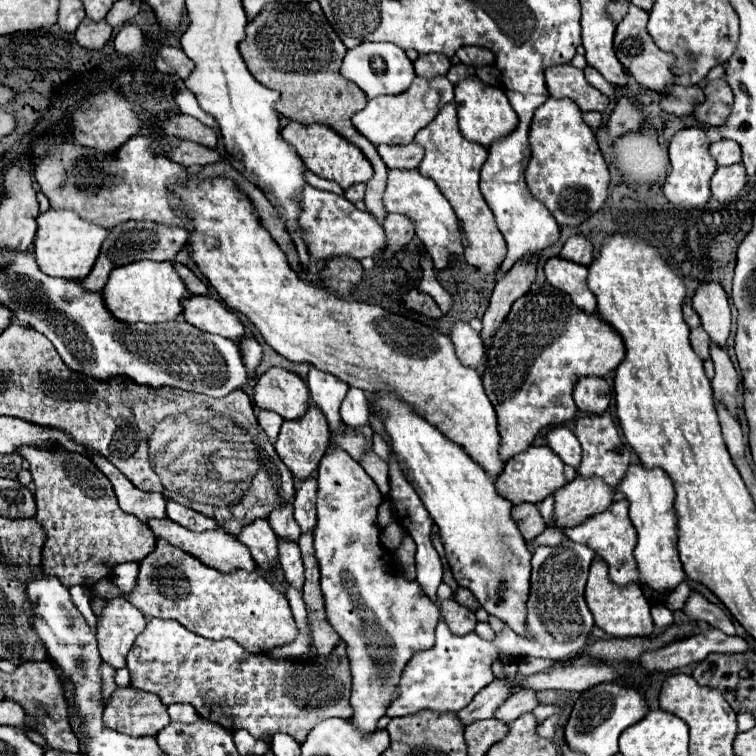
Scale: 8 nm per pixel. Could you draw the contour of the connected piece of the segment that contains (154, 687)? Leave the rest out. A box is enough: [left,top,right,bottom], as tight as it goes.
[126,618,352,742]

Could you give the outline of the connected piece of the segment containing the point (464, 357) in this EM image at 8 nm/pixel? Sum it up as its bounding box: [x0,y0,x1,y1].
[450,320,486,368]

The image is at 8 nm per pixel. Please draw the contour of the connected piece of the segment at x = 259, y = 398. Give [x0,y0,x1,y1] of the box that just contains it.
[254,368,308,420]

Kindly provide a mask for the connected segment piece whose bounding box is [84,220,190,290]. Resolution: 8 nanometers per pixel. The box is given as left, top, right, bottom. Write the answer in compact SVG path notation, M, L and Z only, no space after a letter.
M128 222L118 224L110 230L108 240L104 240L104 248L92 268L92 272L84 278L84 286L92 290L102 290L108 282L108 276L114 268L120 268L124 264L130 264L132 260L172 260L186 244L188 244L190 232L186 228L176 226L164 226L164 224L152 224L152 222Z

